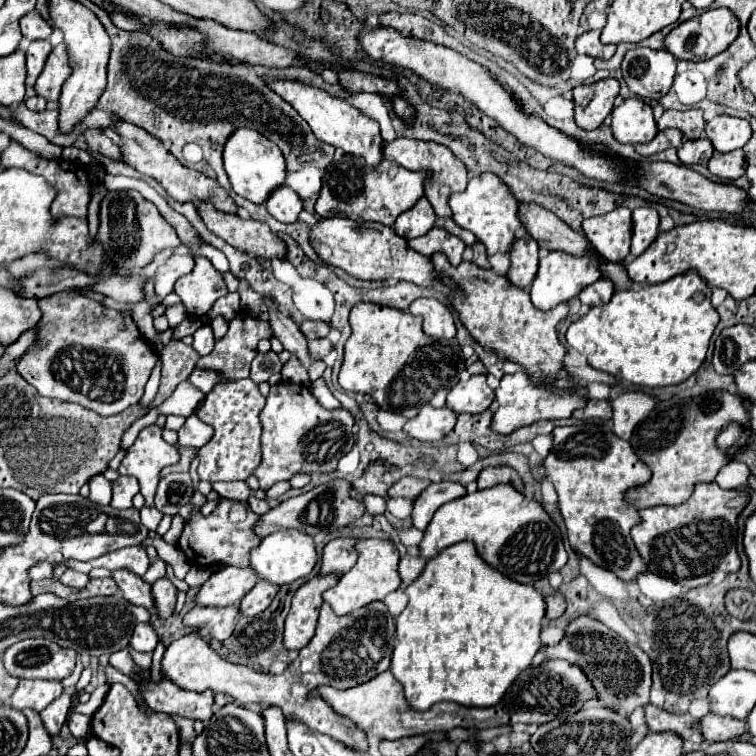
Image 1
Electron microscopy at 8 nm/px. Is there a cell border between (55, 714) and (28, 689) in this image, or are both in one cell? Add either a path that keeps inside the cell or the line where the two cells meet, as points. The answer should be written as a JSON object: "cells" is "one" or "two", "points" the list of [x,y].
{"cells":"two","points":[[39,713],[45,710],[47,706],[50,706],[51,702],[54,702],[57,698],[59,698],[59,696],[61,696],[61,694],[65,690]]}

